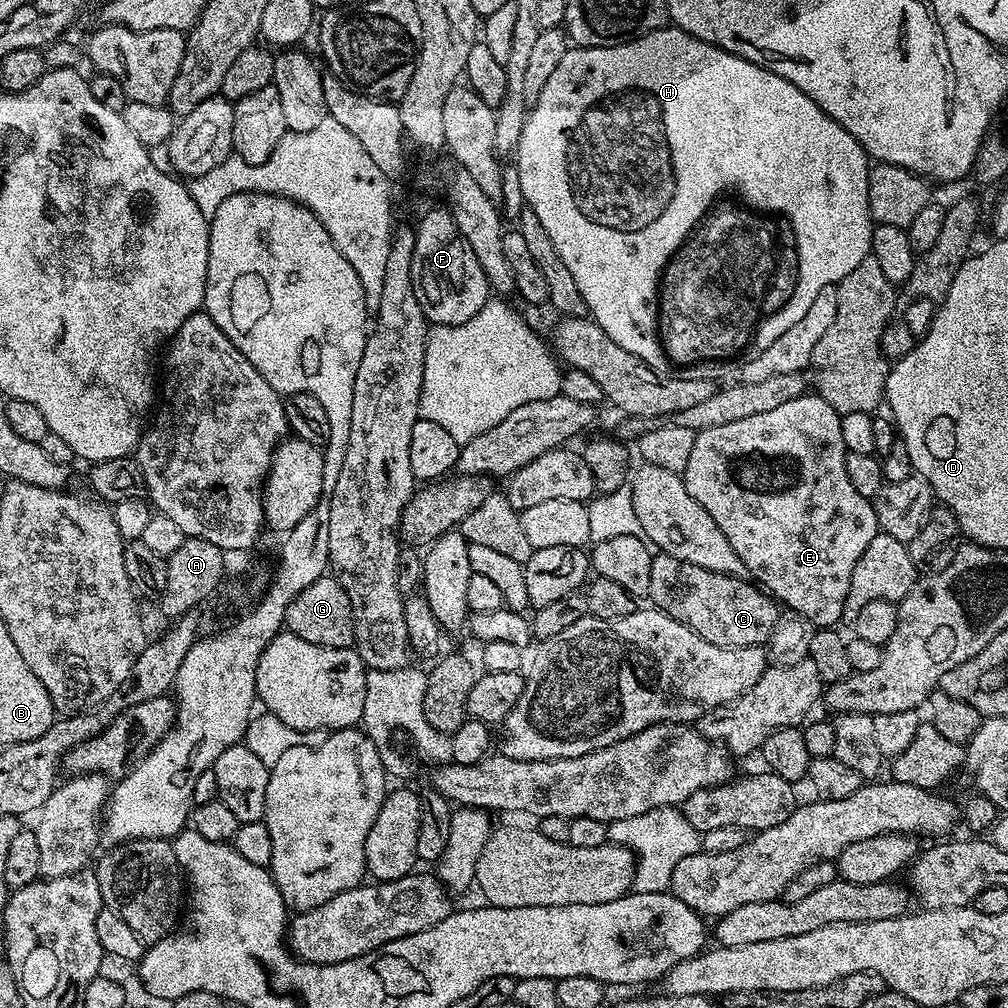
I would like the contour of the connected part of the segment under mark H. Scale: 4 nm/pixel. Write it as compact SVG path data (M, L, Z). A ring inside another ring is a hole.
M665 26L640 36L629 44L609 48L569 47L566 58L558 62L558 70L550 74L550 82L542 86L538 98L531 105L528 121L522 126L522 138L516 147L514 161L518 174L521 175L525 205L532 208L534 214L538 214L538 222L542 222L546 234L550 234L550 242L554 242L554 250L562 254L562 262L566 262L570 274L574 274L578 290L588 307L588 316L608 335L610 342L618 342L622 350L630 350L634 358L642 358L642 362L646 362L655 372L661 374L667 373L670 368L670 361L658 339L658 289L662 273L668 267L668 261L679 252L680 245L692 235L697 225L717 203L716 195L719 192L733 188L734 191L740 192L739 199L745 205L764 214L781 212L796 235L796 256L800 259L800 273L796 276L796 285L793 286L788 301L777 312L772 312L769 316L767 313L757 323L750 345L752 356L762 354L766 346L772 345L781 334L786 334L786 330L791 330L810 311L810 305L822 290L839 284L840 280L846 278L846 274L850 274L850 270L854 270L854 266L858 266L858 262L865 260L872 251L874 221L868 209L870 157L863 146L838 122L834 122L834 118L824 113L809 96L802 94L802 90L794 86L794 82L786 82L786 78L746 58L730 54L710 42L702 42L675 26Z

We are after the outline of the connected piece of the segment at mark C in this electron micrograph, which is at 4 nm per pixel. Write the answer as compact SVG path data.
M663 554L653 555L648 596L661 612L723 648L767 645L781 613L777 601L751 579L702 570L702 566L690 566L690 562Z

